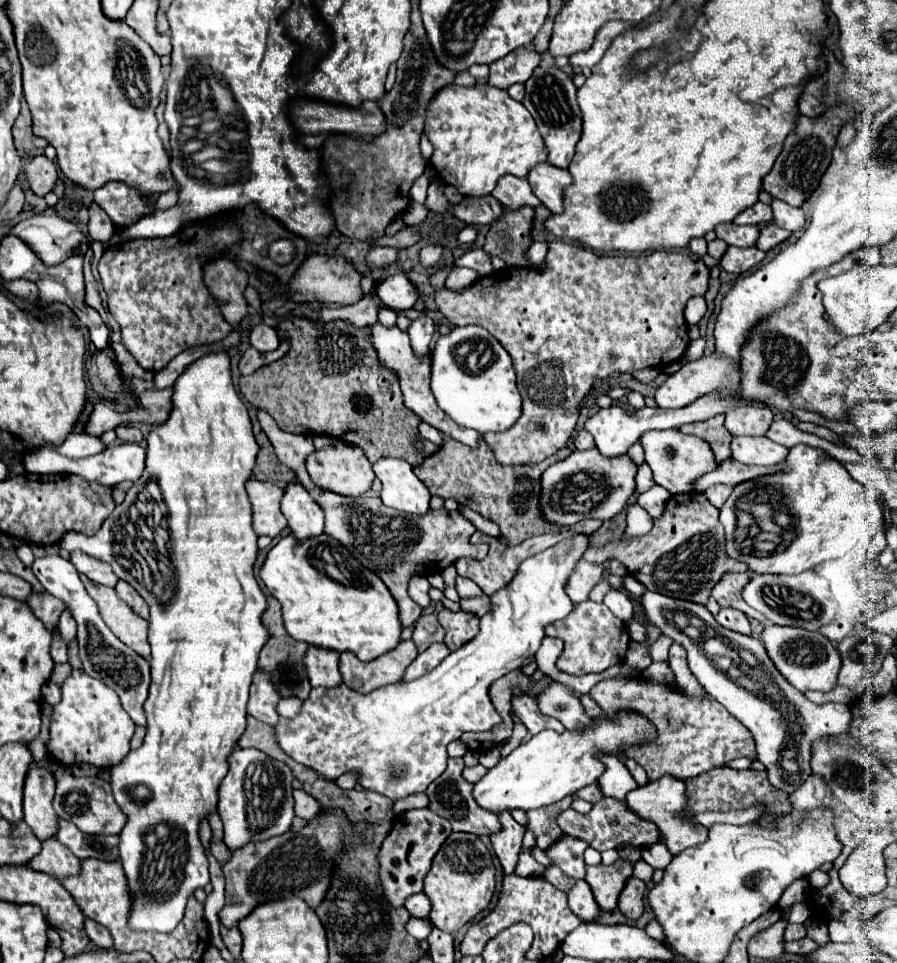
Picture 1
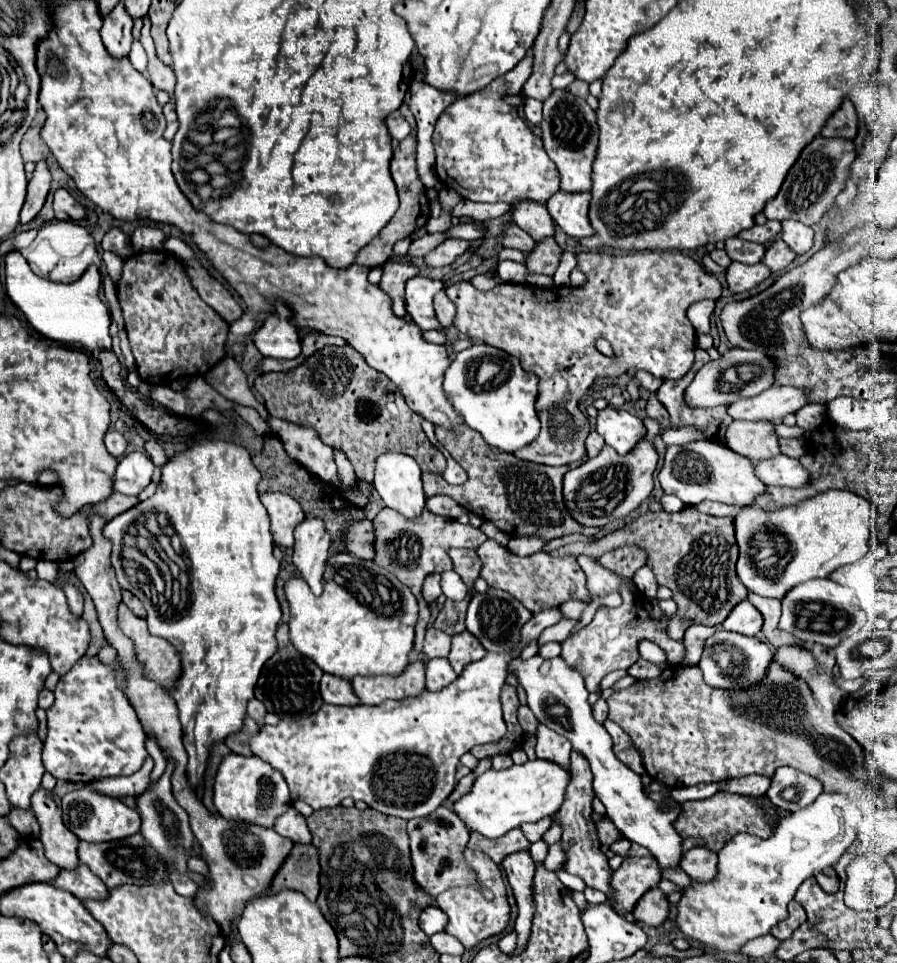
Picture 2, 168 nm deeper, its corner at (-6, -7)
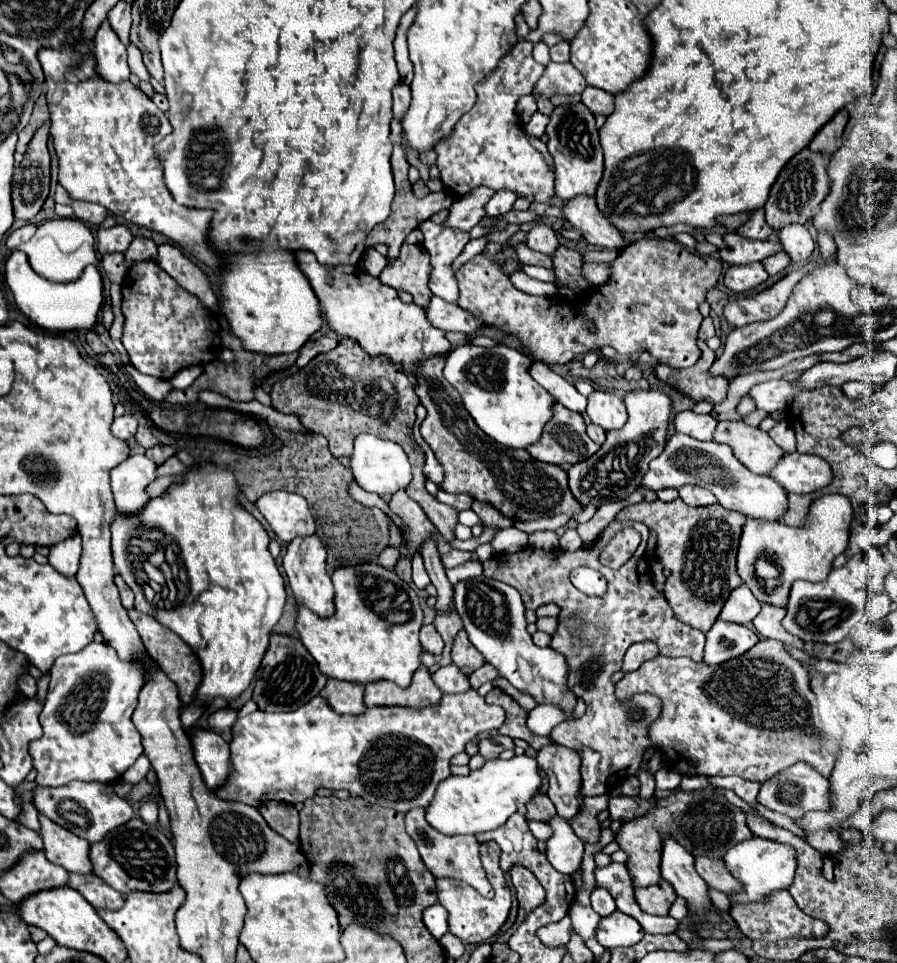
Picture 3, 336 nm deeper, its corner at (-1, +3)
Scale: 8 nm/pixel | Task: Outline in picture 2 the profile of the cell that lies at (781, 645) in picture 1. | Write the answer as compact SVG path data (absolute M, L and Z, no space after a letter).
M782 646L776 650L776 660L802 680L808 680L816 672L816 662L810 650L802 650L796 646Z

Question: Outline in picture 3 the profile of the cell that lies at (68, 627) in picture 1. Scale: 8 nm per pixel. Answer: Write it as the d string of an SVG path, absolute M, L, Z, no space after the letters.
M75 534L55 546L51 546L49 552L49 564L59 570L67 578L75 578L79 568L79 556L81 556L81 536Z

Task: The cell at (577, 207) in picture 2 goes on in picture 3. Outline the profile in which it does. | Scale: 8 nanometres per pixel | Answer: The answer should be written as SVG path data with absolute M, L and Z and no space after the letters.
M575 196L575 200L563 202L561 212L565 222L579 230L587 242L603 248L625 246L621 232L599 212L593 196Z

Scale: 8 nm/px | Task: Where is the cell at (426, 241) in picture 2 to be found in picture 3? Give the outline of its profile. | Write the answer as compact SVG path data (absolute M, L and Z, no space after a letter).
M475 188L471 196L453 202L449 208L447 220L441 224L445 228L459 228L461 232L469 232L483 216L485 216L485 202L493 196L491 188Z

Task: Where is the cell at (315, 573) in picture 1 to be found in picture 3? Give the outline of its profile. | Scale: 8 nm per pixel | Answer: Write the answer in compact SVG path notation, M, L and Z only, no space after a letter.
M375 562L339 566L331 574L331 582L335 586L335 612L331 616L315 616L299 604L295 624L303 646L315 658L319 670L327 678L347 682L391 680L407 686L421 664L419 628L423 626L423 612L417 592L393 570Z

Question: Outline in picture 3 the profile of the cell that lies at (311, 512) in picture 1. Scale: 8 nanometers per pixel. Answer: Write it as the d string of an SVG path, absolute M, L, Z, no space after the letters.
M317 534L311 536L297 536L289 542L287 552L283 556L283 568L289 578L291 590L295 594L295 600L299 604L305 604L309 610L313 610L319 616L331 616L333 614L333 584L327 574L327 550Z

